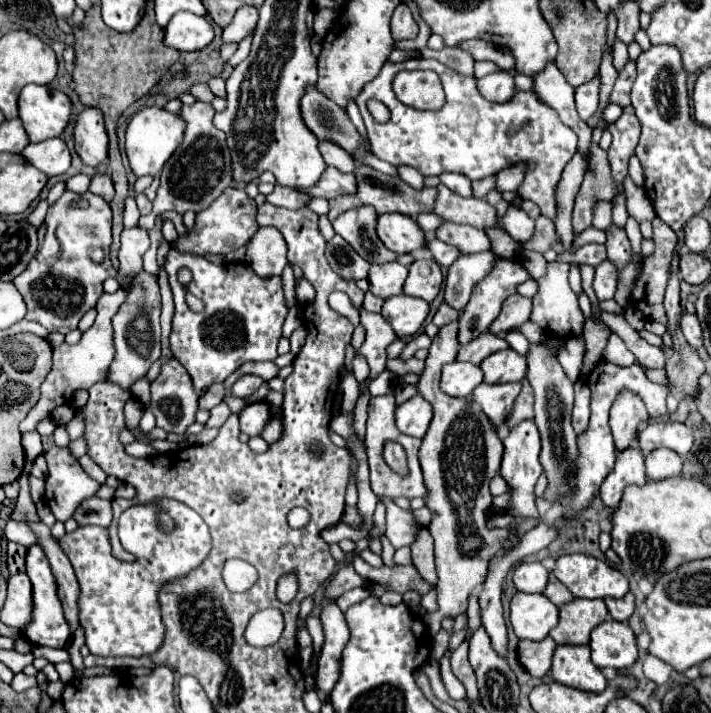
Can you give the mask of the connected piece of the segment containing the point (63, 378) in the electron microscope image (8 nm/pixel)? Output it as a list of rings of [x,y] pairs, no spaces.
[[[117,290],[113,294],[103,294],[101,300],[97,302],[97,318],[95,318],[95,324],[83,332],[79,344],[75,346],[61,346],[63,348],[63,354],[53,354],[53,368],[49,372],[49,376],[45,378],[45,382],[41,384],[41,398],[39,402],[29,410],[29,414],[25,416],[25,420],[21,422],[21,432],[27,432],[27,430],[35,430],[37,422],[45,416],[51,414],[51,410],[59,404],[69,404],[71,398],[73,398],[73,392],[75,390],[89,390],[93,384],[97,382],[103,382],[105,376],[107,376],[107,370],[109,370],[109,364],[113,360],[113,354],[115,354],[115,348],[113,348],[113,328],[111,328],[111,320],[113,316],[117,314],[117,310],[121,308],[121,304],[125,302],[125,290]]]

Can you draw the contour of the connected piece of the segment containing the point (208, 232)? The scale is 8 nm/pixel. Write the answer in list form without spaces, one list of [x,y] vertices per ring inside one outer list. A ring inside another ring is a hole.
[[[231,186],[207,210],[197,214],[195,228],[189,230],[187,236],[177,238],[173,242],[173,246],[177,250],[195,252],[195,254],[201,254],[201,256],[205,256],[207,252],[225,256],[225,254],[245,246],[251,240],[251,236],[257,232],[257,228],[259,228],[259,224],[257,224],[257,204],[255,204],[255,200],[249,198],[243,188]]]

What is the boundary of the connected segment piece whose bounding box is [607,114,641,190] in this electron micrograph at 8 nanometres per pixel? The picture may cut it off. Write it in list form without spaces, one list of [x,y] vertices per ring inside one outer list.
[[[623,114],[617,122],[608,125],[607,128],[612,135],[609,164],[613,170],[613,178],[619,182],[619,190],[623,190],[623,178],[627,176],[627,160],[635,152],[641,126],[635,114]]]

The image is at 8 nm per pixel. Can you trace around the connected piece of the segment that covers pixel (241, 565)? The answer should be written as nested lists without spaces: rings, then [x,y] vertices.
[[[227,560],[223,568],[223,580],[231,592],[245,592],[257,580],[257,570],[245,560]]]

